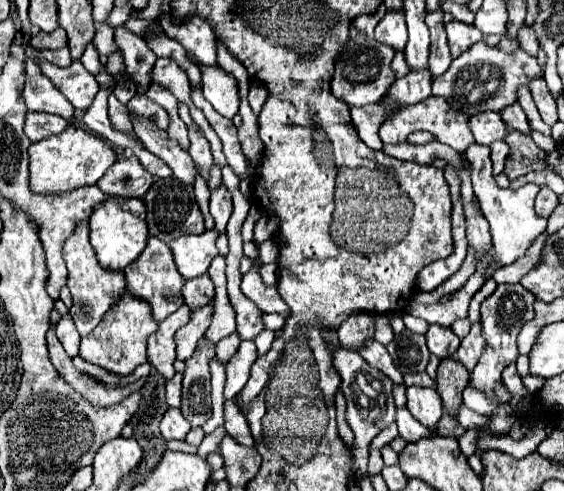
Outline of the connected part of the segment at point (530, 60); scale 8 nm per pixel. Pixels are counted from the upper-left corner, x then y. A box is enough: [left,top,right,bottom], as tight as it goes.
[432,43,544,117]

